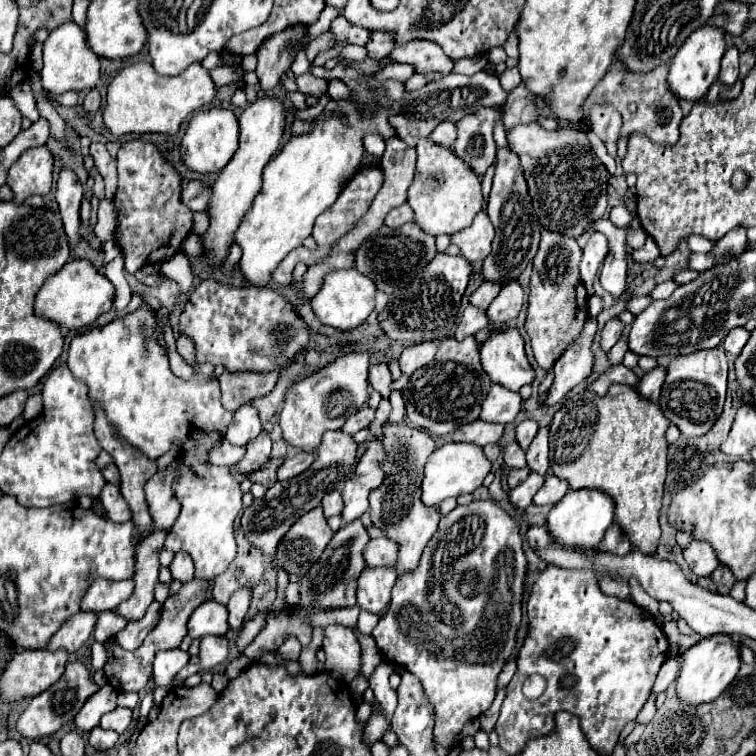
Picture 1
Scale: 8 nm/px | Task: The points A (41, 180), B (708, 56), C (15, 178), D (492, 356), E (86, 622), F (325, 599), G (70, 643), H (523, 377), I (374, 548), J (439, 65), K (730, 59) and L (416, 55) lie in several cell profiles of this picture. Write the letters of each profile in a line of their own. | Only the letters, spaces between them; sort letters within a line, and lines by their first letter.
A C
B
D H
E G
F
I
J L
K

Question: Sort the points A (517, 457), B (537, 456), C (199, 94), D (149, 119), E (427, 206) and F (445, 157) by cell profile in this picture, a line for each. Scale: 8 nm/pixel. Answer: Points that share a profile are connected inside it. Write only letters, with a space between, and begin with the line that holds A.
A
B
C D
E F

